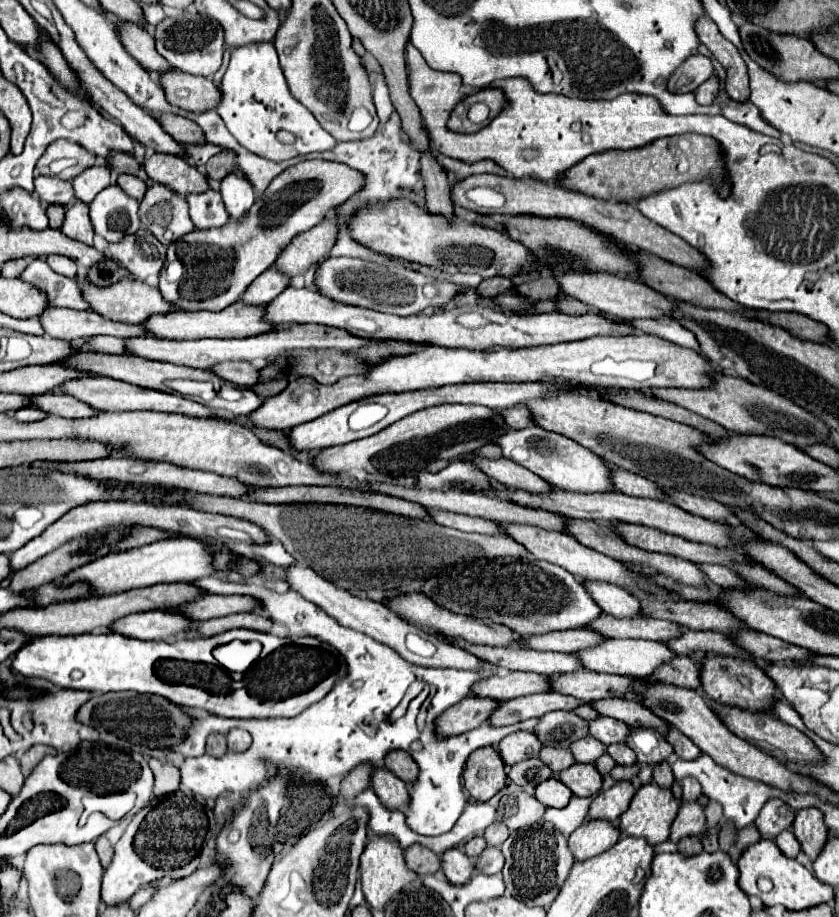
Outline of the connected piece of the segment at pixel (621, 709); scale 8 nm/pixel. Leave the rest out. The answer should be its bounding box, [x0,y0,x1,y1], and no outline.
[592,698,672,734]

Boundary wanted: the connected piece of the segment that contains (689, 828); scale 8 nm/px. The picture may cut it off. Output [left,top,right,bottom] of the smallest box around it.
[670,802,704,844]

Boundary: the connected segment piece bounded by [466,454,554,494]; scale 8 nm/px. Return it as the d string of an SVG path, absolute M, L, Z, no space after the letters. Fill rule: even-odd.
M478 454L474 456L466 456L468 460L476 460L476 464L480 464L480 468L484 468L484 472L488 472L488 476L492 476L496 482L508 486L508 488L520 488L524 492L536 492L536 494L550 494L554 492L552 484L548 484L546 480L542 480L540 476L536 476L534 472L528 472L526 468L518 466L512 460L486 460L480 458Z

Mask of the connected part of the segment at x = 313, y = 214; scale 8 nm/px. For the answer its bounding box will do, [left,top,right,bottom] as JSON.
[158,160,364,312]

